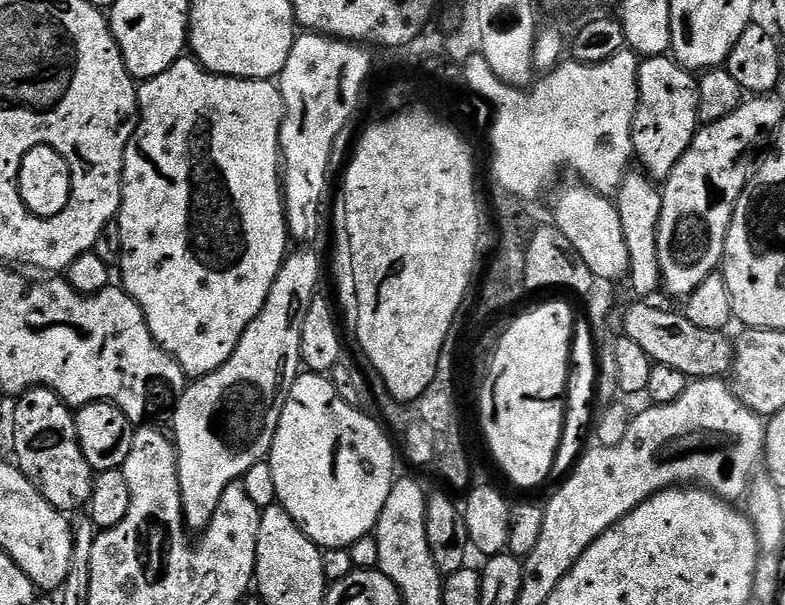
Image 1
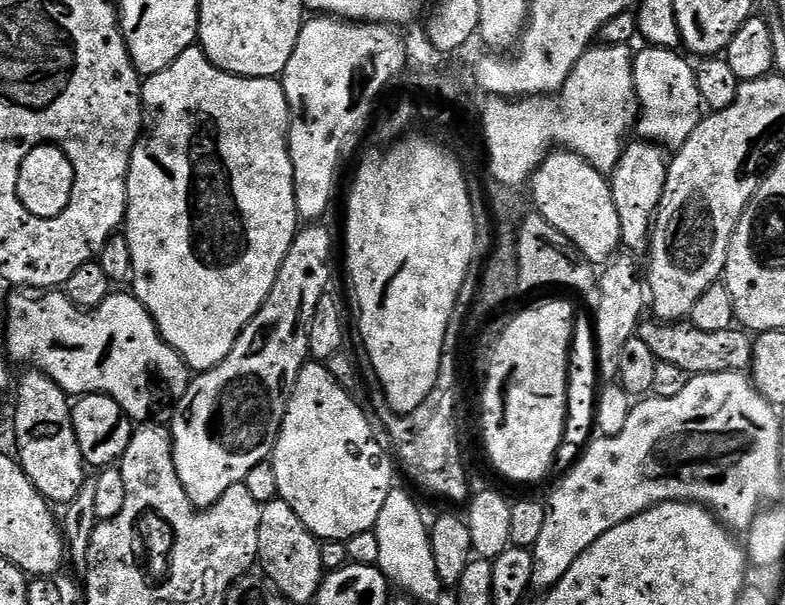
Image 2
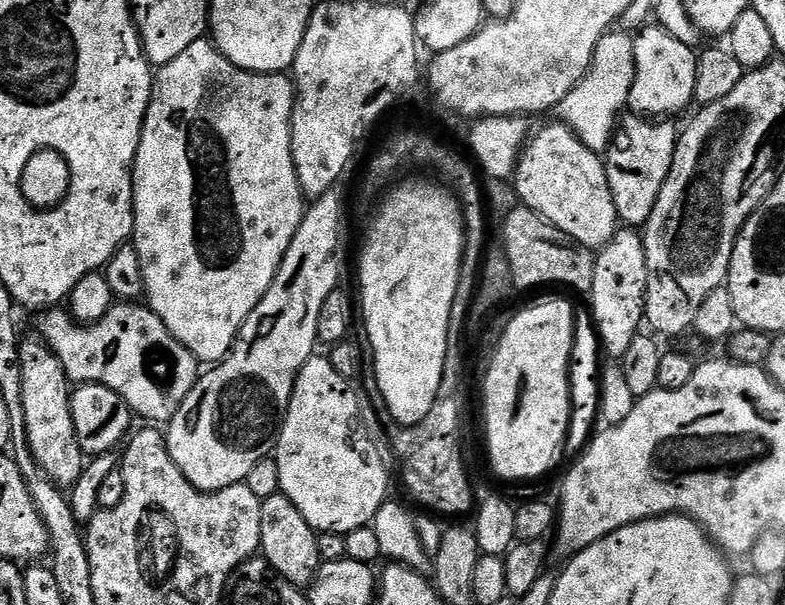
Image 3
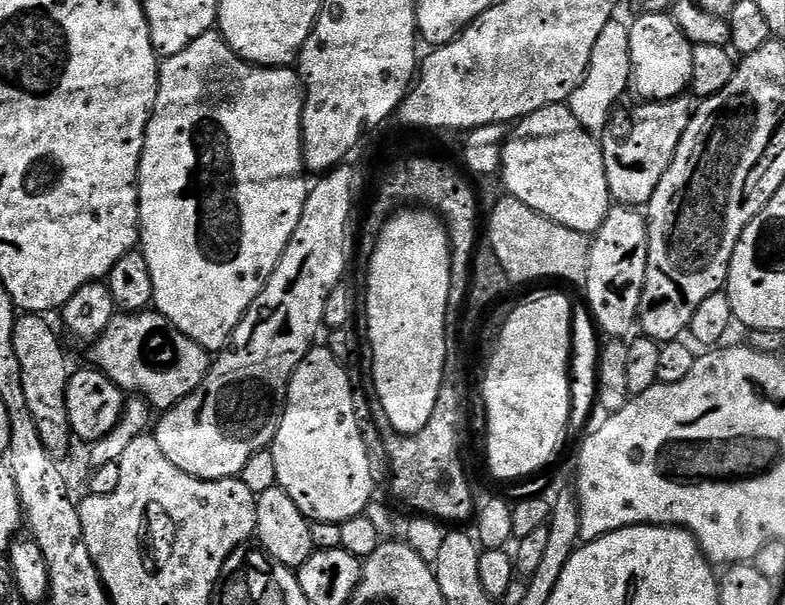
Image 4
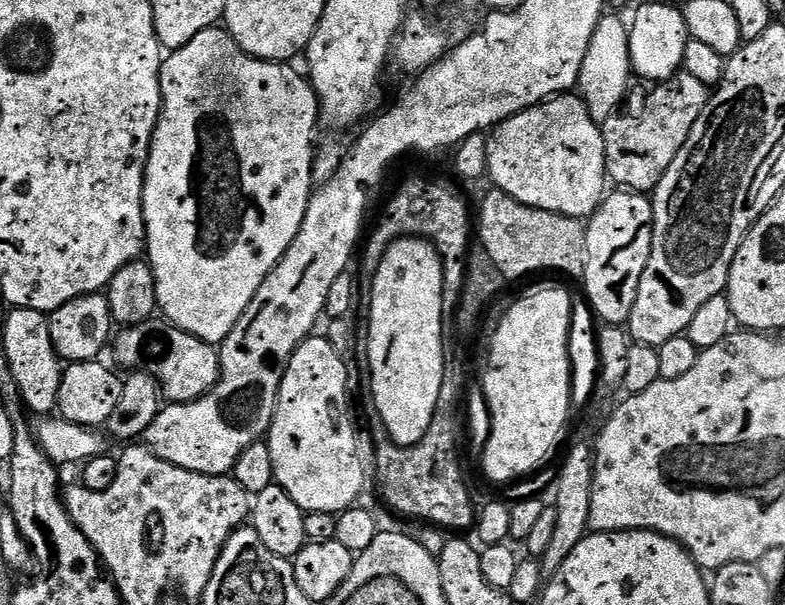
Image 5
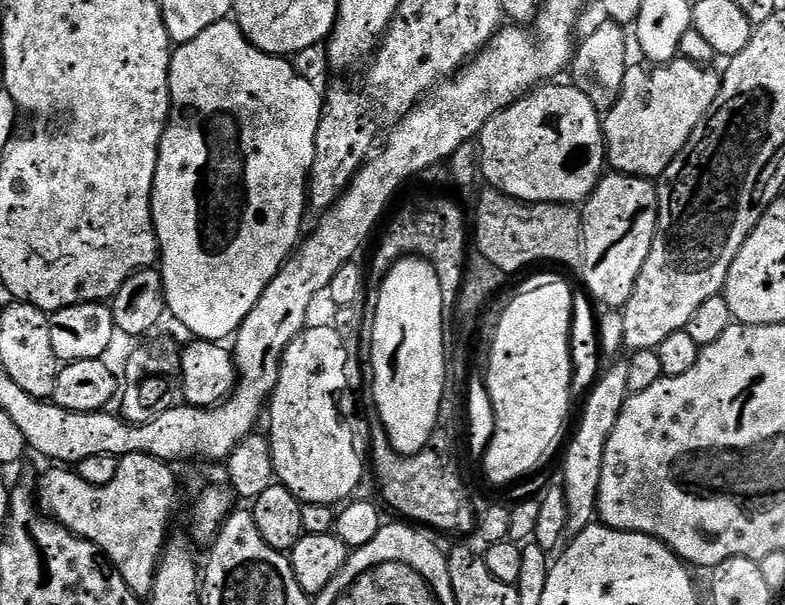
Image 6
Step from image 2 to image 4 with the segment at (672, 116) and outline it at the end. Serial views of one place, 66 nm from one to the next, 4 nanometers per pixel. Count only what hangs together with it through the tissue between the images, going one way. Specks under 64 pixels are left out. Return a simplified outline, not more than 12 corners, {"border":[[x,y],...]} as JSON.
{"border":[[668,12],[631,21],[631,91],[675,100],[692,87],[693,44]]}

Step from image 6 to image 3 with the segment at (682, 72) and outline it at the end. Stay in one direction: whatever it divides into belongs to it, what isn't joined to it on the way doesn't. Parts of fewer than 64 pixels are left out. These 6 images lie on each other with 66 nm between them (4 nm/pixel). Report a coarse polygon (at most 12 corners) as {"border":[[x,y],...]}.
{"border":[[621,115],[603,153],[619,223],[647,224],[678,139],[664,118]]}

